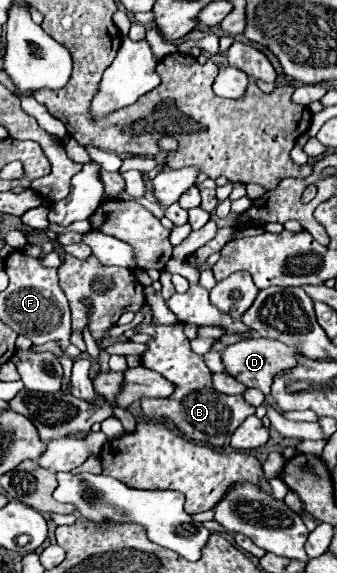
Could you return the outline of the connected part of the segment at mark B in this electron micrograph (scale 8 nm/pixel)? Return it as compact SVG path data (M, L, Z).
M144 305L140 309L144 315L142 323L136 325L136 333L146 333L152 339L146 343L146 351L142 353L142 365L158 371L164 375L170 383L174 383L174 393L166 399L140 399L142 411L150 419L168 419L172 421L184 437L196 443L204 443L210 447L222 447L224 441L236 431L236 427L248 417L256 413L256 407L246 403L242 395L226 395L212 387L212 373L206 367L202 355L196 355L190 349L190 341L184 335L184 325L156 325L152 323L152 309L150 305Z

